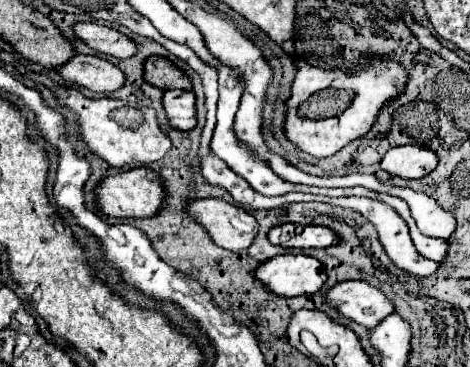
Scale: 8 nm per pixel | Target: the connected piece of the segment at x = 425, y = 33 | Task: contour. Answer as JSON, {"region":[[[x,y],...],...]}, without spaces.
{"region":[[[415,25],[415,31],[411,31],[411,33],[415,35],[415,39],[417,39],[425,49],[429,49],[429,51],[433,51],[433,53],[439,53],[439,51],[441,51],[441,43],[437,41],[437,37],[435,37],[429,29]]]}

